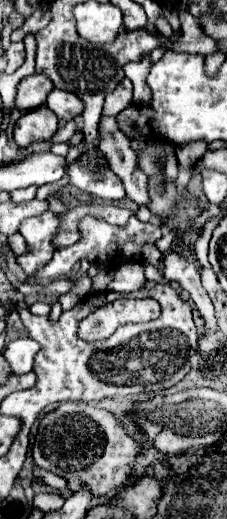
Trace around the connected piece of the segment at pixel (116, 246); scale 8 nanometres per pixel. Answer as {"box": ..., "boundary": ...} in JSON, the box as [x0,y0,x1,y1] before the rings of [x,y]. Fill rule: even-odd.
{"box":[32,216,162,280],"boundary":[[[130,216],[126,226],[110,226],[110,224],[96,220],[96,218],[84,218],[80,222],[80,232],[82,232],[80,242],[76,242],[68,248],[58,248],[54,252],[54,258],[46,266],[38,268],[32,278],[38,278],[38,280],[50,280],[52,278],[52,280],[56,280],[56,278],[68,276],[74,270],[74,266],[78,266],[80,260],[84,260],[84,258],[88,258],[90,262],[96,262],[96,264],[104,264],[106,268],[112,266],[112,264],[120,264],[124,260],[130,260],[132,254],[134,254],[132,260],[148,260],[154,266],[160,264],[162,254],[154,244],[160,238],[160,228],[150,224],[150,222],[142,224],[136,216]],[[136,250],[142,250],[142,252],[136,252]]]}

